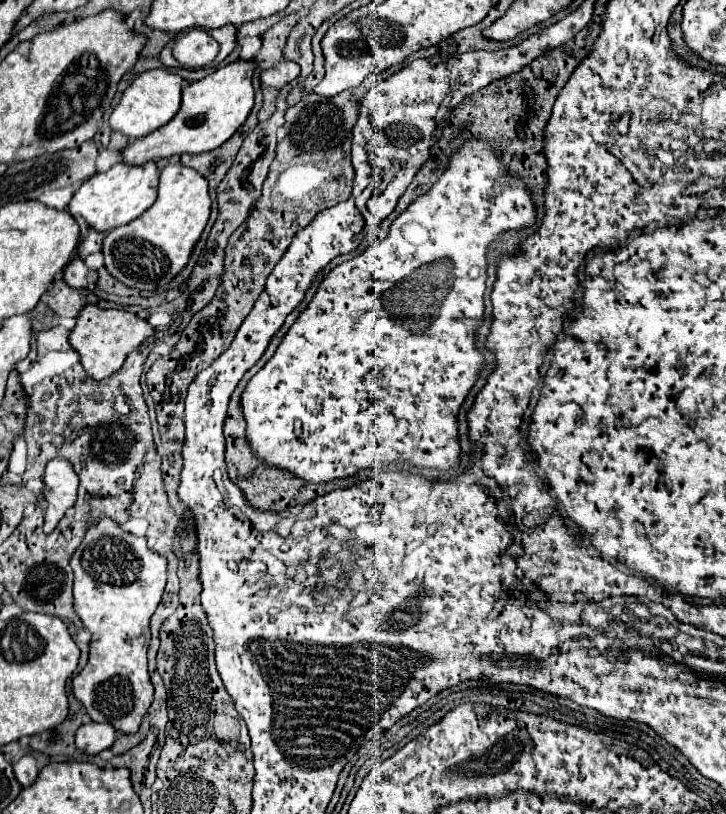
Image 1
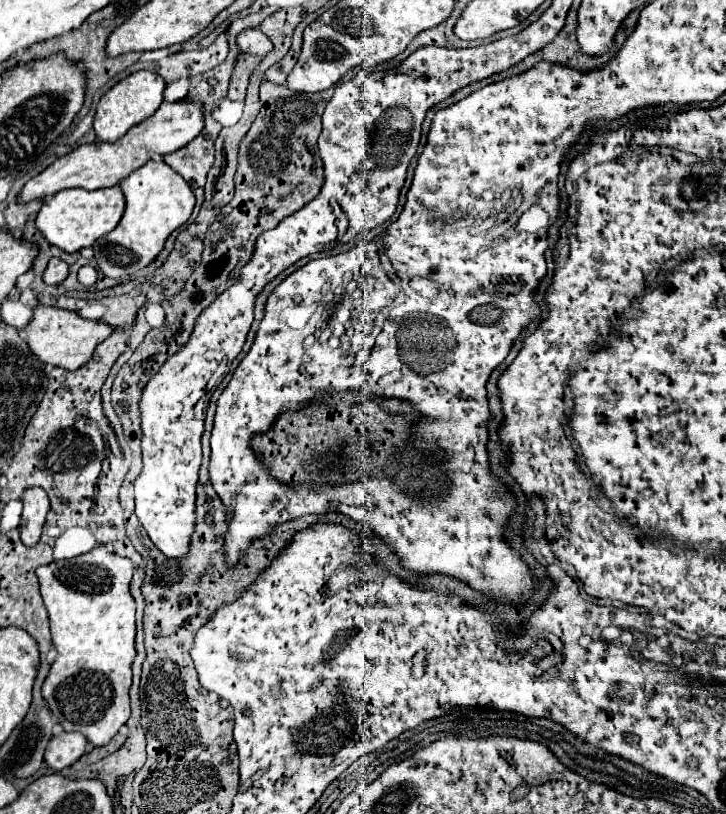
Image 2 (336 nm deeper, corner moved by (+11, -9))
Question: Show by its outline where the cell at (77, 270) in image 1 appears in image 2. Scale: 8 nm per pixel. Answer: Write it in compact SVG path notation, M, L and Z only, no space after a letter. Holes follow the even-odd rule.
M51 259L49 263L47 263L47 269L45 269L45 273L43 273L43 281L47 283L47 285L59 285L59 283L63 283L63 279L67 277L67 271L69 271L69 265L63 261L63 259Z

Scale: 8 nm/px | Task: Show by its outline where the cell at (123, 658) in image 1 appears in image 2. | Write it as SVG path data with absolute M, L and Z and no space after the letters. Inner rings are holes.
M103 545L101 547L95 547L93 551L85 553L85 555L79 555L79 557L73 557L73 559L63 559L63 561L53 561L49 565L43 565L43 567L37 567L37 579L39 579L39 587L41 587L41 597L43 597L43 603L49 611L49 621L51 621L51 637L53 637L53 649L57 651L57 657L55 661L51 663L51 669L49 669L49 675L45 677L45 683L43 683L43 697L53 713L53 717L61 723L61 727L65 731L79 731L87 737L89 743L93 743L95 747L103 747L107 745L119 731L121 725L127 723L129 719L129 687L131 687L131 663L135 659L135 601L129 593L129 581L133 577L133 563L127 559L127 557L119 557L115 553L109 553Z

